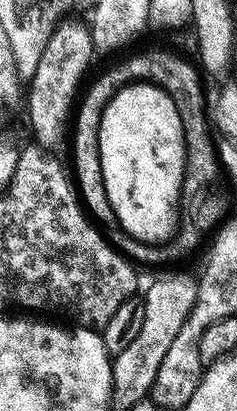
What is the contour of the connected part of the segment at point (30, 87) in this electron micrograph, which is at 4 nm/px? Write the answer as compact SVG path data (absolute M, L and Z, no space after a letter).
M70 18L57 22L26 87L28 121L35 137L33 140L45 150L56 148L63 133L65 136L81 86L80 81L92 61L92 55L94 56L89 24Z

